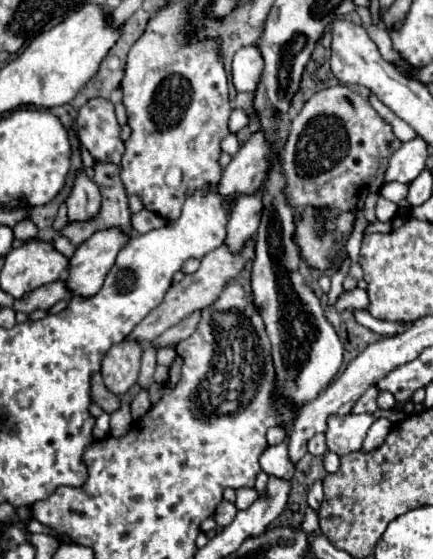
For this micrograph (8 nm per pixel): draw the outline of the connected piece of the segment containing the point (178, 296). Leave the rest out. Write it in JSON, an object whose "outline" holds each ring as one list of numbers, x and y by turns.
{"outline":[[250,237,248,241,244,241,244,247,234,253,228,249,226,243,222,243,220,247,216,247,214,251,210,251,202,261,200,261,200,269,192,275,186,275,180,283,174,283,168,293,164,295,164,301,154,307,130,333,130,339,138,339,138,341,154,341,158,335,162,335,168,327,176,325,178,321,182,321,186,315,190,315,196,309,204,309,210,303,214,303,218,299,218,295,222,293,224,285,230,283,232,279,236,279,242,269,246,267,248,261,254,259,254,237]]}

